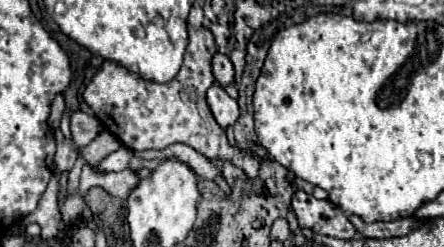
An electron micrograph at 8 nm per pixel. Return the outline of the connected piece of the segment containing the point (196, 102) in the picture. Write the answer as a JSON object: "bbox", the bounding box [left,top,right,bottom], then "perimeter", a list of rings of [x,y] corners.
{"bbox":[84,27,258,177],"perimeter":[[[190,27],[190,43],[184,55],[184,63],[172,81],[154,83],[140,77],[138,73],[128,71],[120,63],[104,61],[86,87],[84,101],[92,107],[104,129],[116,135],[128,149],[166,149],[172,143],[186,143],[208,159],[228,159],[248,177],[256,177],[258,161],[254,157],[246,157],[246,153],[238,153],[238,149],[228,143],[226,131],[222,131],[222,127],[216,123],[206,103],[206,91],[210,85],[214,85],[210,67],[214,53],[216,43],[212,31],[206,27]]]}

